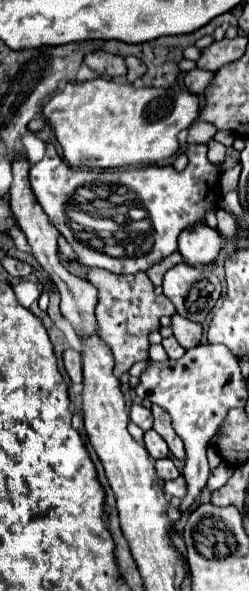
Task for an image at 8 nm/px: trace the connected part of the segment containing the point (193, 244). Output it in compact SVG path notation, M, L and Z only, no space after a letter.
M195 225L179 235L179 253L191 267L211 265L223 247L223 239L207 225Z

